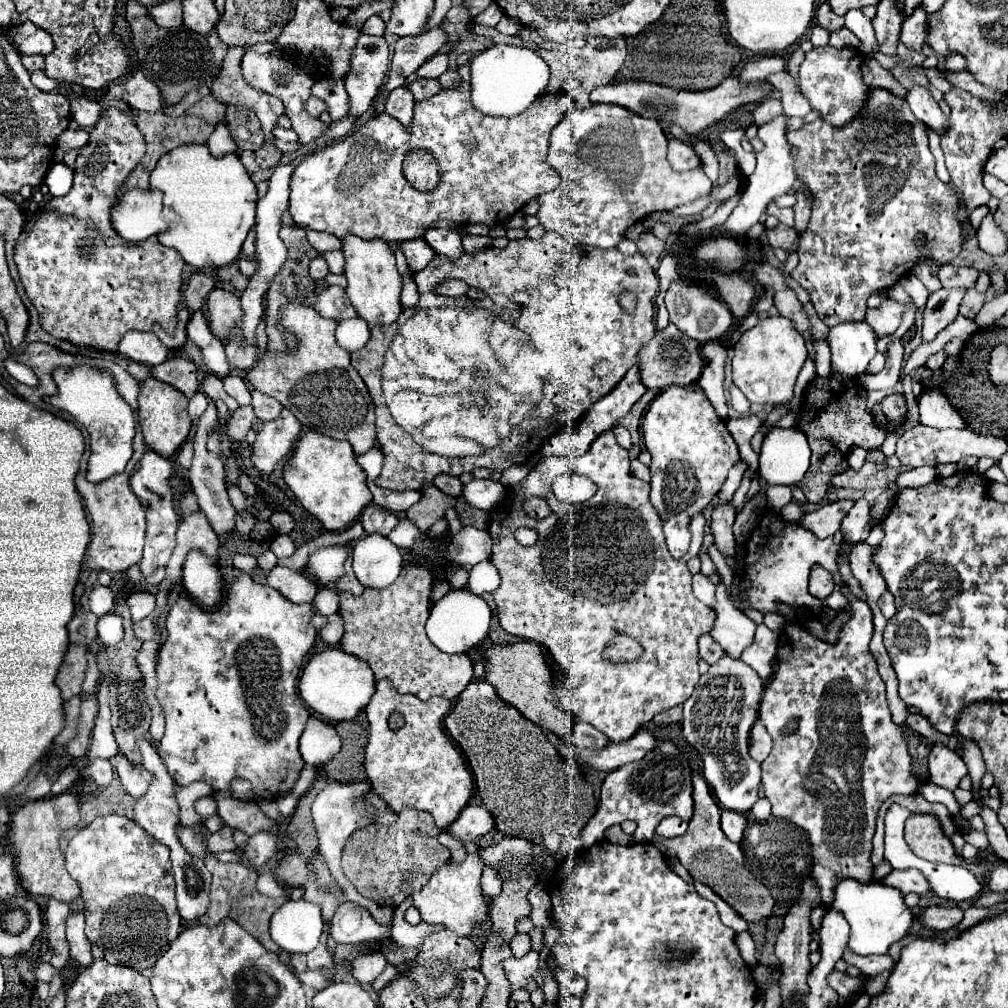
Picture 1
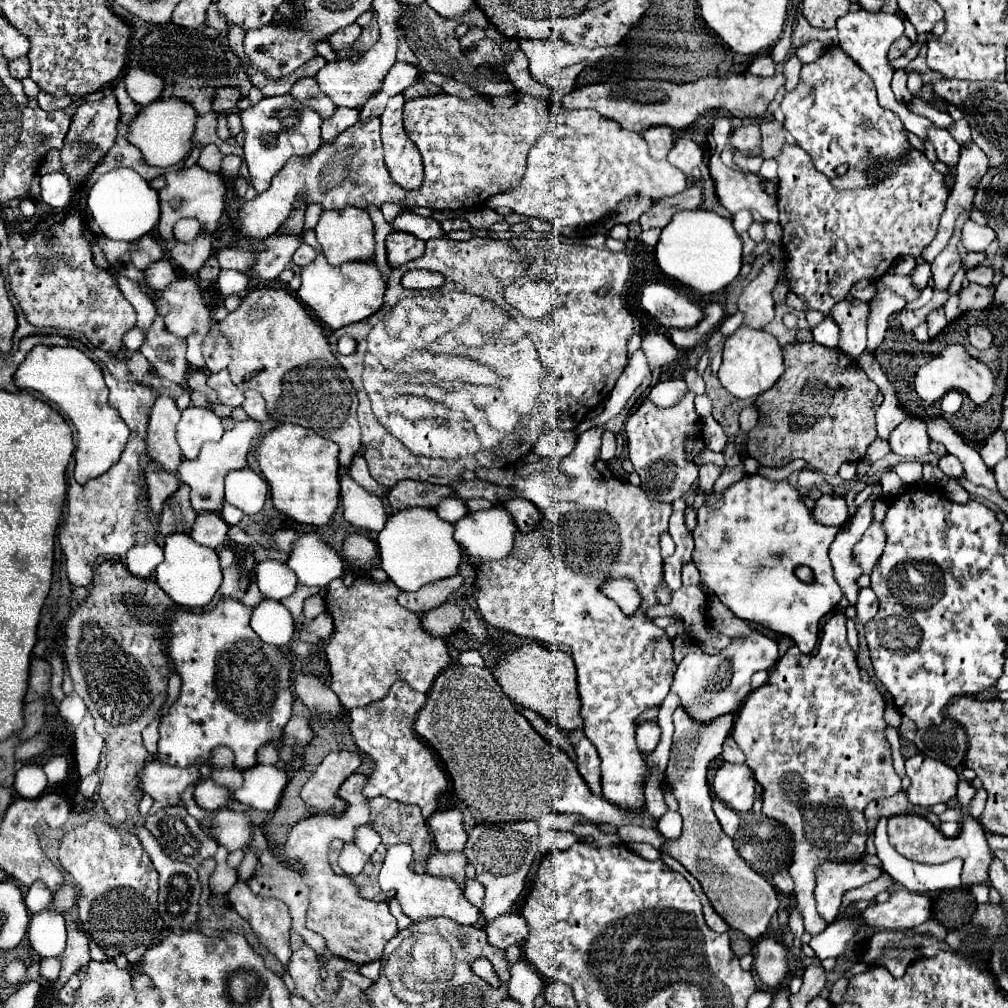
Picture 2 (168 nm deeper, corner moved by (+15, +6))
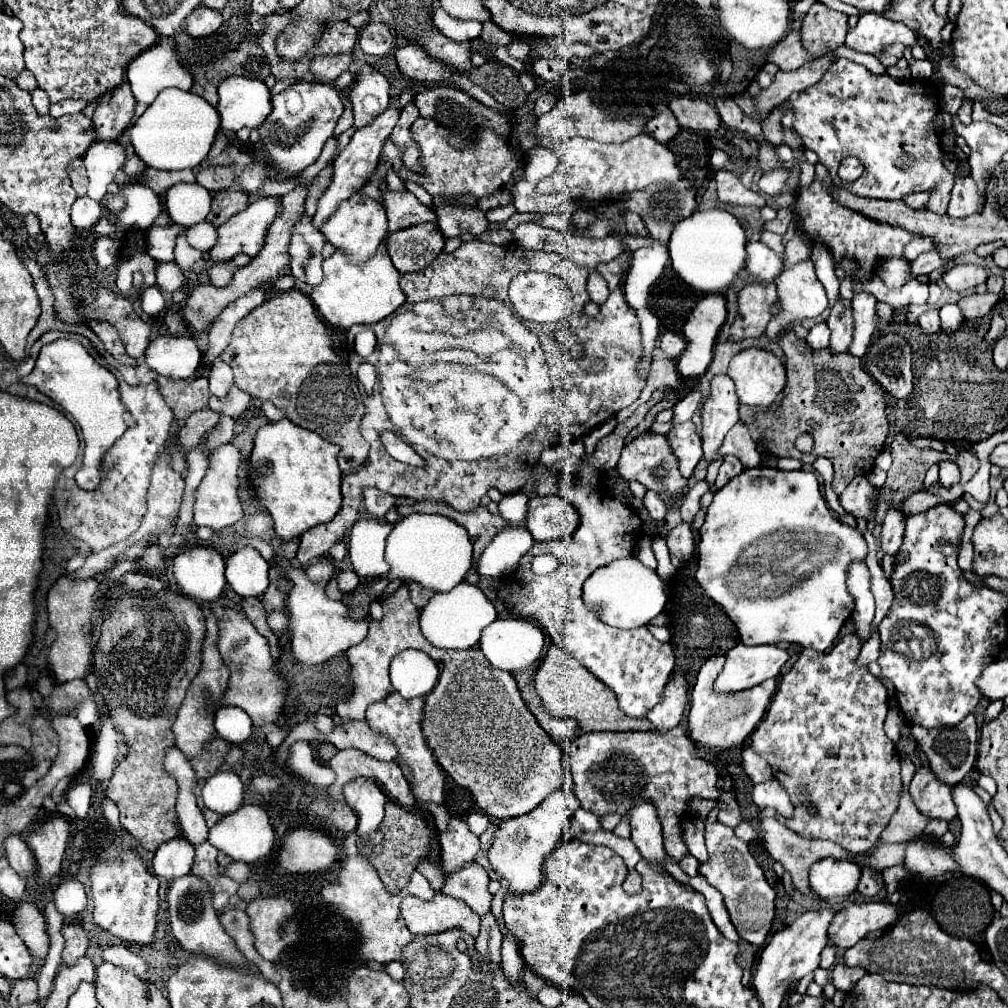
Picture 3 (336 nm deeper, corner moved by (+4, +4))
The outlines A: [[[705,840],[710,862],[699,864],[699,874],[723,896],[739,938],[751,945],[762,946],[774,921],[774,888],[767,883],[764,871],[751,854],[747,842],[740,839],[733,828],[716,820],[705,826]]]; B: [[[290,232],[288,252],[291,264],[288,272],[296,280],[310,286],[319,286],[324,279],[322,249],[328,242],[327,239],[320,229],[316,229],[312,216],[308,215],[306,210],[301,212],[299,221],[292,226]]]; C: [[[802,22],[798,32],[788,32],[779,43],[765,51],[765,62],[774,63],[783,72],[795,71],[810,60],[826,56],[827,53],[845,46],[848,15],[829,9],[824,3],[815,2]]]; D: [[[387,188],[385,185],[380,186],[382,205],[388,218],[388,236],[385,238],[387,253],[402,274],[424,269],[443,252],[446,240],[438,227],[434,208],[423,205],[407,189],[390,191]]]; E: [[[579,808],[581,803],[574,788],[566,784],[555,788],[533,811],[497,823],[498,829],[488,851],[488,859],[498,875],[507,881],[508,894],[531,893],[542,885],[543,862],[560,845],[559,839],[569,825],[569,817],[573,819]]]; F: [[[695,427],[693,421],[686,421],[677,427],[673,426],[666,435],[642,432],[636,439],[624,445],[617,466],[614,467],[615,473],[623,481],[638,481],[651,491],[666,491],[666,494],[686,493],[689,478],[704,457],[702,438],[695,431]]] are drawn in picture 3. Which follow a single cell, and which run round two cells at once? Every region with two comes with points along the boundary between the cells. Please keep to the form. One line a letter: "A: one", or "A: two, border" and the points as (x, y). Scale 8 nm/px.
A: one
B: one
C: two, border (798, 31), (799, 42), (809, 60)
D: two, border (437, 224), (432, 221), (418, 222), (388, 233)
E: one
F: two, border (666, 435), (670, 451), (677, 459), (679, 473), (688, 480)

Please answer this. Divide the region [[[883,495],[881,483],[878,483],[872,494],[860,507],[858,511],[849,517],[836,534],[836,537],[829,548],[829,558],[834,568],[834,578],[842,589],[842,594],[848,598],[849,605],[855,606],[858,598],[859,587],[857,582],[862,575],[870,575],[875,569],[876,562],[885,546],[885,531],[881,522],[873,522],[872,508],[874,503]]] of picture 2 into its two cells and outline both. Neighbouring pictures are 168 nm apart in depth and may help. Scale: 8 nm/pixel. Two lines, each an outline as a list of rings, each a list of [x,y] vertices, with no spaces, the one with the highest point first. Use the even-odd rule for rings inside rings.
[[[878,483],[870,497],[858,507],[858,511],[849,517],[849,521],[846,521],[842,527],[839,527],[840,531],[829,548],[834,578],[840,585],[842,594],[848,598],[849,605],[852,606],[856,604],[859,593],[857,582],[862,576],[860,568],[857,568],[857,564],[853,560],[852,550],[873,522],[872,508],[882,495],[882,485]]]
[[[872,522],[852,550],[854,562],[862,575],[870,575],[885,546],[885,531],[881,522]]]

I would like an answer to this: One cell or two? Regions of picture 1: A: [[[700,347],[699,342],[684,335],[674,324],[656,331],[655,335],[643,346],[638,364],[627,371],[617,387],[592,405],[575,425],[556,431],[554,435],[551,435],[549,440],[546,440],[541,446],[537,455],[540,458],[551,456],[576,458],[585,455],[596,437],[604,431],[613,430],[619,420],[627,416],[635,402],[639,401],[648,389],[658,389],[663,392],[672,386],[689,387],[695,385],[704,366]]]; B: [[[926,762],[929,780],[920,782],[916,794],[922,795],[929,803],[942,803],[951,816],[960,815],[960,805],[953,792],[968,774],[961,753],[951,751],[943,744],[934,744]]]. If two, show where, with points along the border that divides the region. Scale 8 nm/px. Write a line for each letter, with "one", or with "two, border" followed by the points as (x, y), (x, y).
A: two, border (638, 364), (639, 378), (647, 389)
B: two, border (927, 781), (940, 786), (952, 792)

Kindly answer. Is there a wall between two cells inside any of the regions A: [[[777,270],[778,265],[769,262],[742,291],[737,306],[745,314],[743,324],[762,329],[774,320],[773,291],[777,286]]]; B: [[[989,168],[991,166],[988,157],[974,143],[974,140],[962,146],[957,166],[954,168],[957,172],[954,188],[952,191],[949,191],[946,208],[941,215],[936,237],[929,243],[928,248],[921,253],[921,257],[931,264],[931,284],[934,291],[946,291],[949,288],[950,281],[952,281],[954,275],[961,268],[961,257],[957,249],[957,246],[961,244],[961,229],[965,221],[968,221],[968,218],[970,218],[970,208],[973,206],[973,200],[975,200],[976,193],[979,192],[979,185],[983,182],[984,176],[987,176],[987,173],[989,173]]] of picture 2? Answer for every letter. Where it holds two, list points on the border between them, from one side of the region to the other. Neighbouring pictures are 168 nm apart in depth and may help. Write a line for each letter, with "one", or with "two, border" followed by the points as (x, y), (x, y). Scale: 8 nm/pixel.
A: one
B: two, border (969, 212), (966, 211), (955, 222), (953, 235), (931, 264)

